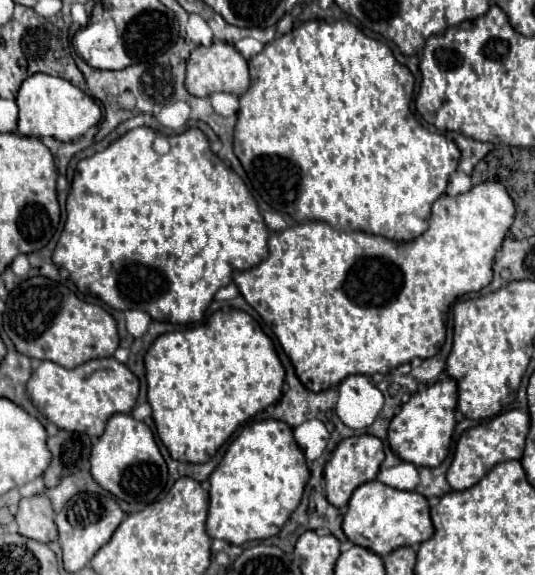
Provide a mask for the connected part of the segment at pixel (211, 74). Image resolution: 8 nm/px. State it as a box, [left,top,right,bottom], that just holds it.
[186,42,250,96]

